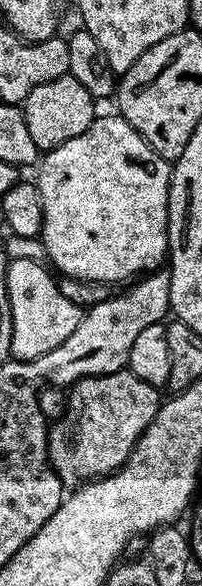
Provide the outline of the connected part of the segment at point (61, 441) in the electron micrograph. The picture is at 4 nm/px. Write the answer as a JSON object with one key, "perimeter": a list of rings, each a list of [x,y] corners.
{"perimeter":[[[123,368],[116,373],[100,376],[88,376],[69,387],[66,410],[52,422],[48,430],[50,461],[58,478],[67,487],[74,488],[79,484],[107,474],[113,474],[130,455],[130,450],[138,442],[139,436],[145,432],[155,418],[161,405],[159,389]]]}

